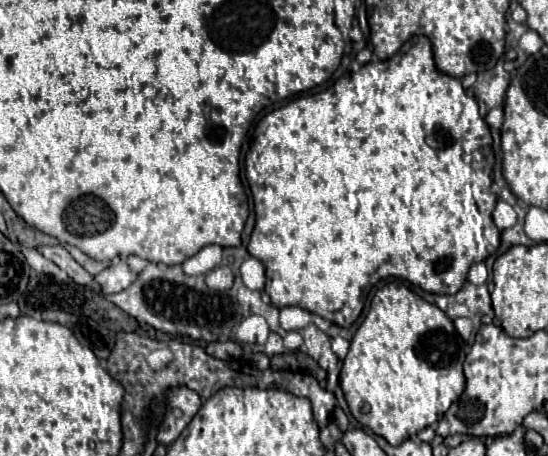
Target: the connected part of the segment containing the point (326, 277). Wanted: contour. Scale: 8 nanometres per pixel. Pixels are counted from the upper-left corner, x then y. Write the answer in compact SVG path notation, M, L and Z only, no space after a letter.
M416 36L388 60L368 62L358 72L338 78L334 86L330 86L324 92L300 96L284 104L282 108L268 112L258 122L258 132L254 134L256 134L254 150L258 154L258 160L246 162L246 178L254 198L256 226L252 230L248 252L260 262L264 262L266 294L270 296L270 302L278 308L300 306L338 326L348 328L358 320L364 308L364 296L378 280L386 276L396 276L408 280L414 286L420 286L426 292L456 294L466 282L470 266L476 262L484 262L500 246L500 230L492 220L492 210L496 206L498 196L490 188L492 186L490 174L494 168L494 156L490 150L492 148L490 126L480 114L478 100L462 88L462 82L436 70L432 44L428 42L426 36Z

